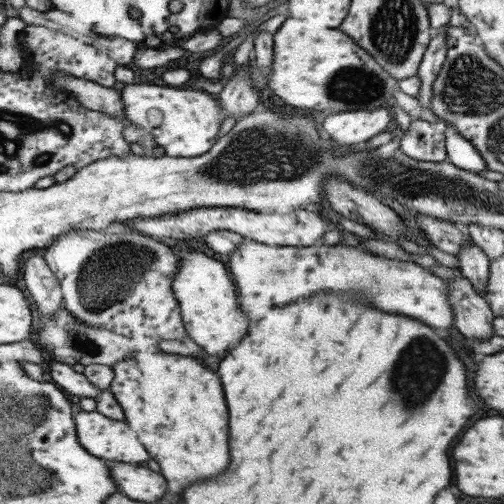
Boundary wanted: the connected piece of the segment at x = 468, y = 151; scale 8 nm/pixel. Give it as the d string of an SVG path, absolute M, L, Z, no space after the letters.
M441 124L440 127L445 133L445 147L450 163L476 174L488 170L476 143L471 143L467 137L462 136L453 124Z

